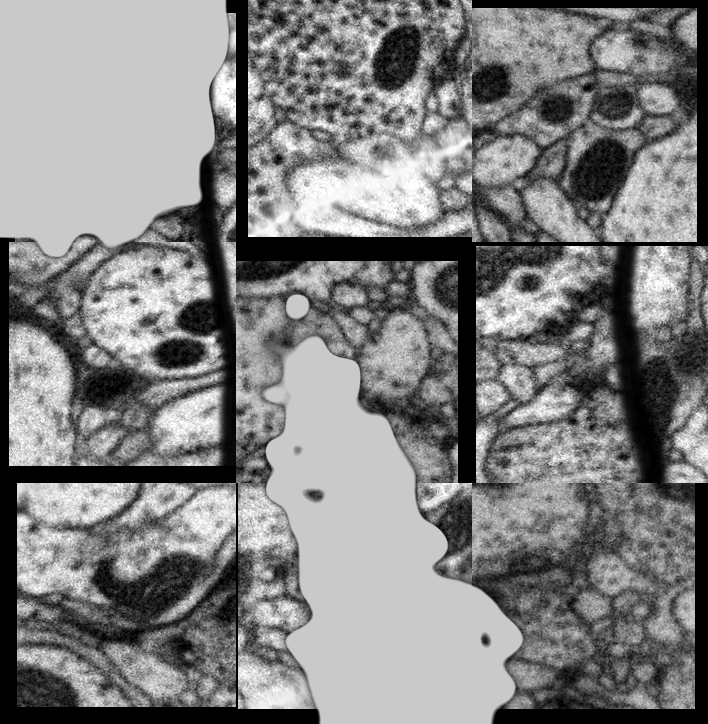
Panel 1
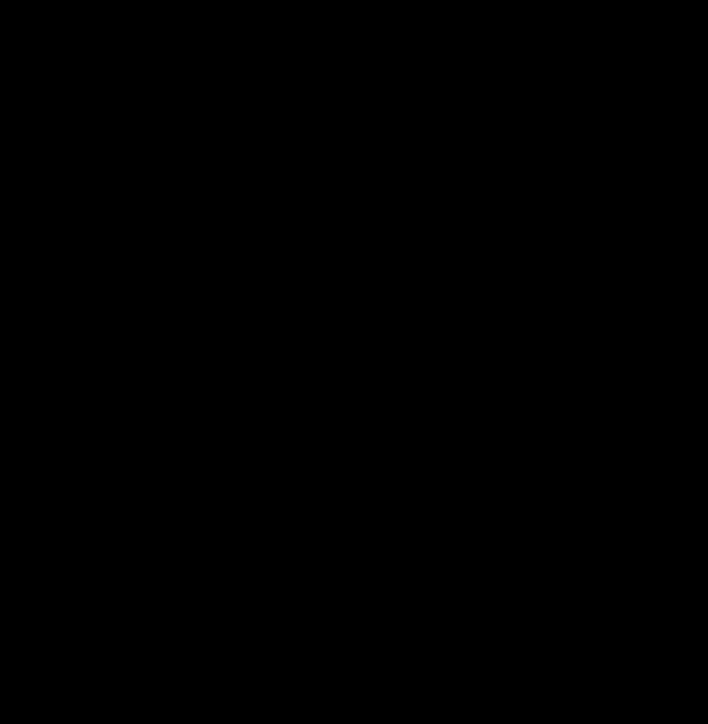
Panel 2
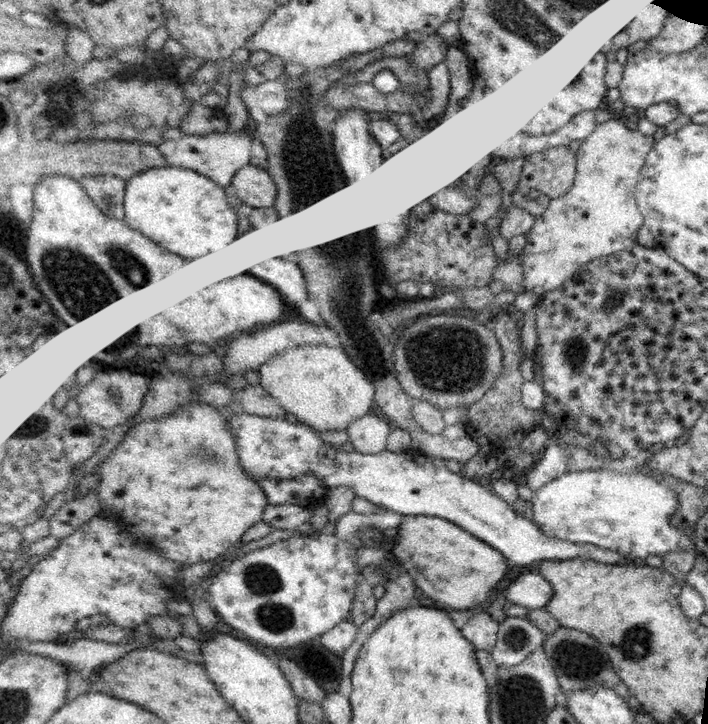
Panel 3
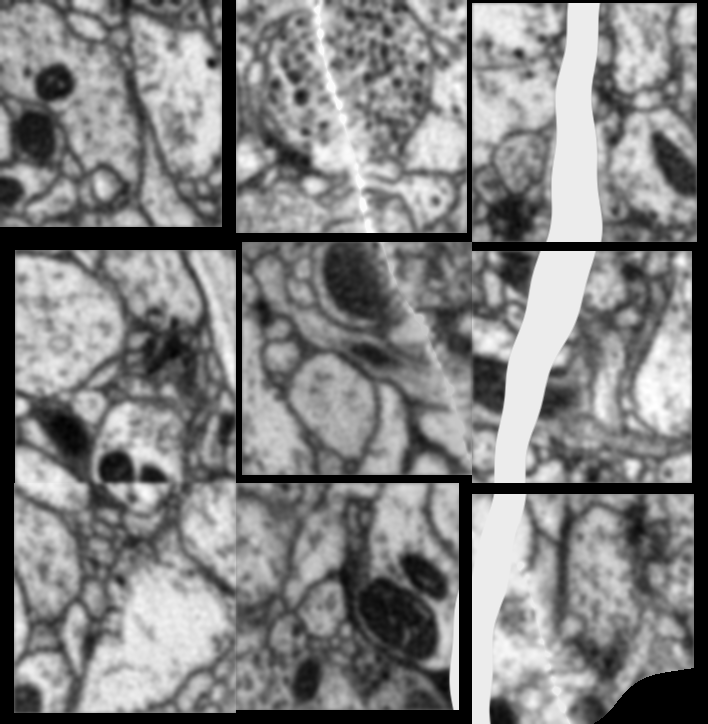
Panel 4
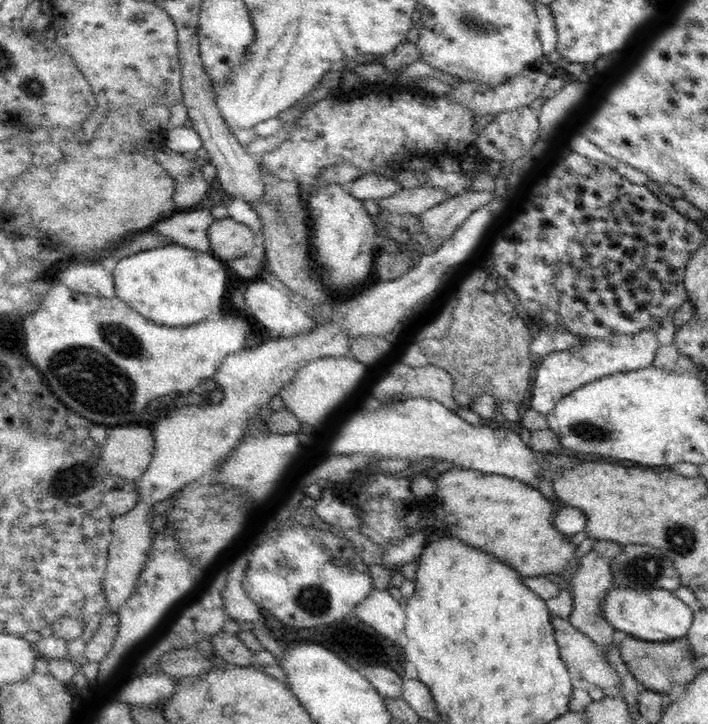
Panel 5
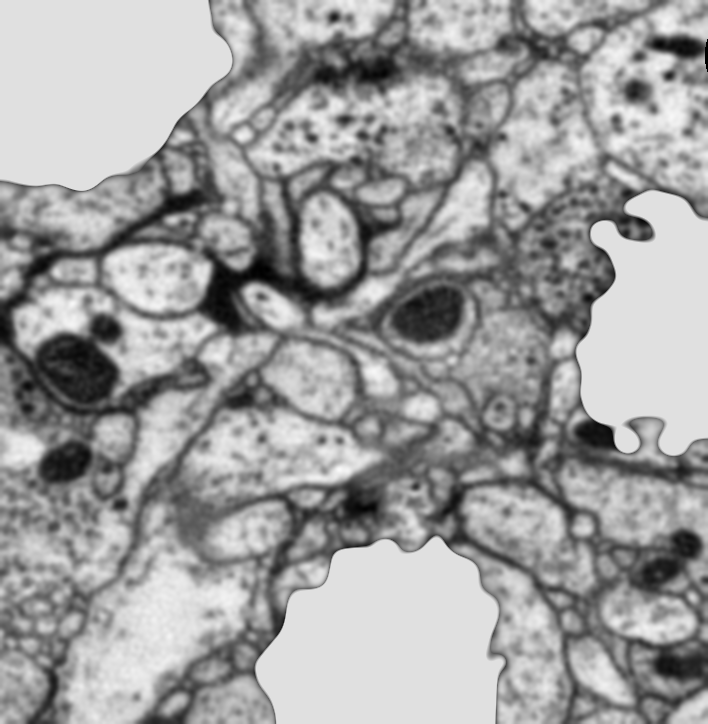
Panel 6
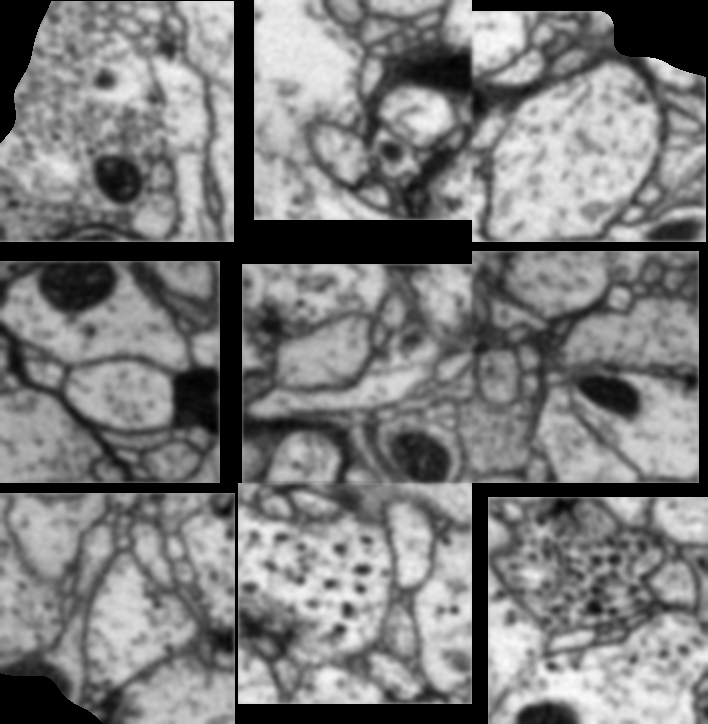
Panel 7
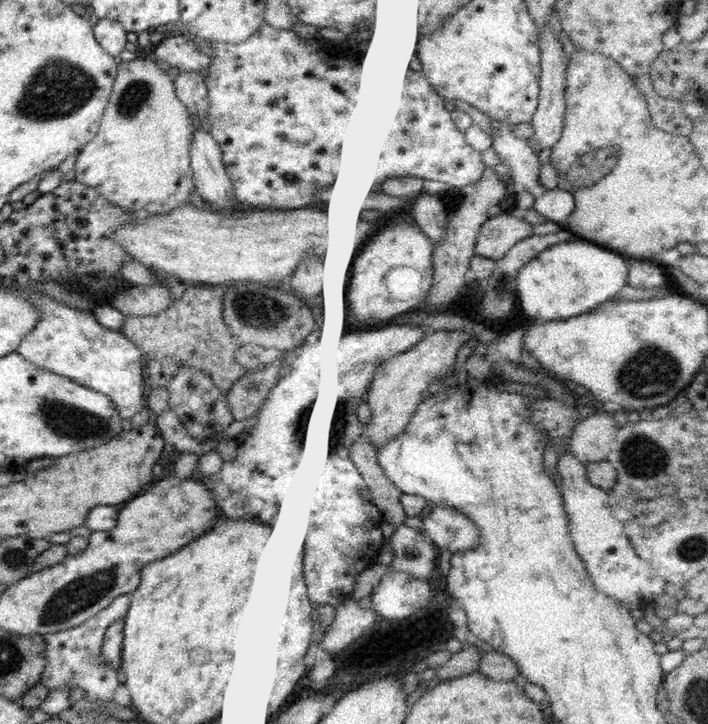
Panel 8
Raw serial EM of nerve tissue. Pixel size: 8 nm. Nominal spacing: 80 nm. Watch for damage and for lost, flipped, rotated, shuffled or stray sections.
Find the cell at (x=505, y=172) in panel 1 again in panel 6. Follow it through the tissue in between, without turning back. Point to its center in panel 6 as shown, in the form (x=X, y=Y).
(x=517, y=521)

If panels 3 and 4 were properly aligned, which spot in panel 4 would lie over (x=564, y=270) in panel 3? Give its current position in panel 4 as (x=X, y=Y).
(x=419, y=135)

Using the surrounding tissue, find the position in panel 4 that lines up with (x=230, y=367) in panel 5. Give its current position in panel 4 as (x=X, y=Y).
(x=378, y=487)

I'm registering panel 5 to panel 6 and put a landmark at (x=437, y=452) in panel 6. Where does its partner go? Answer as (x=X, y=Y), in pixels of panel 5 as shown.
(x=417, y=436)

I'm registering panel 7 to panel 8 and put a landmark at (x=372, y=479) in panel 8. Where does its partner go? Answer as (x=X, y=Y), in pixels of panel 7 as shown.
(x=391, y=274)

